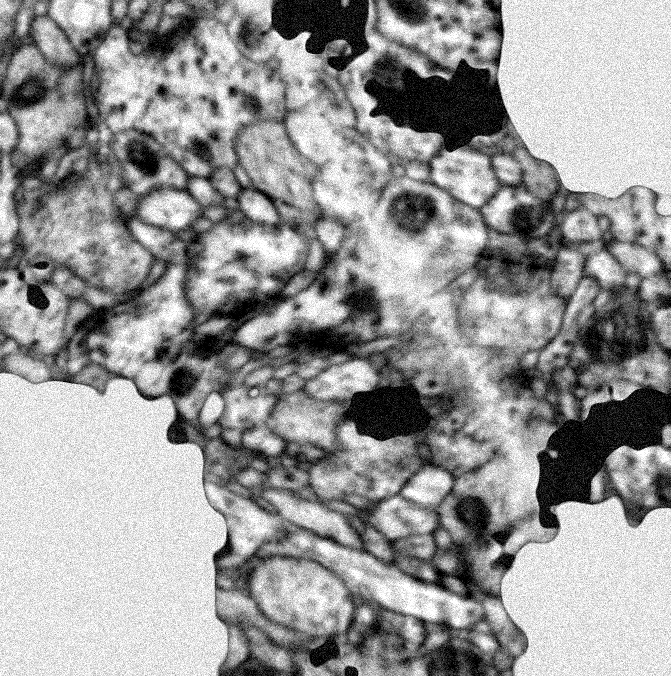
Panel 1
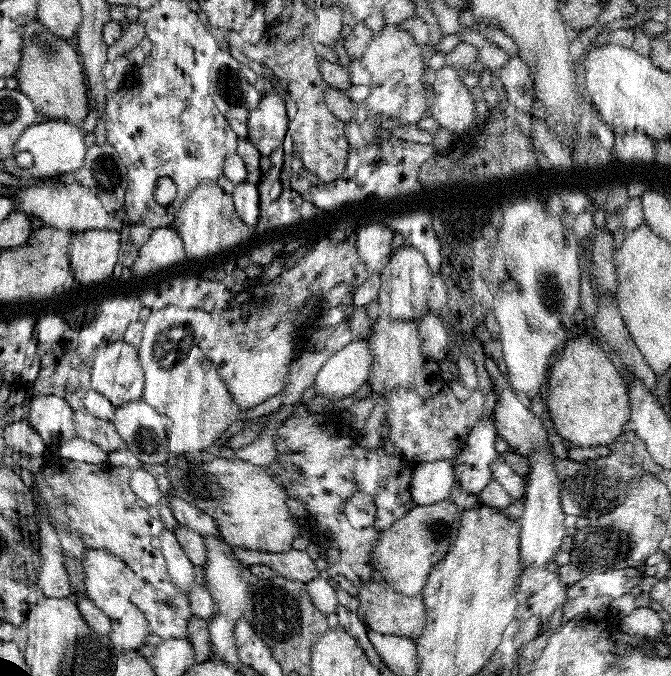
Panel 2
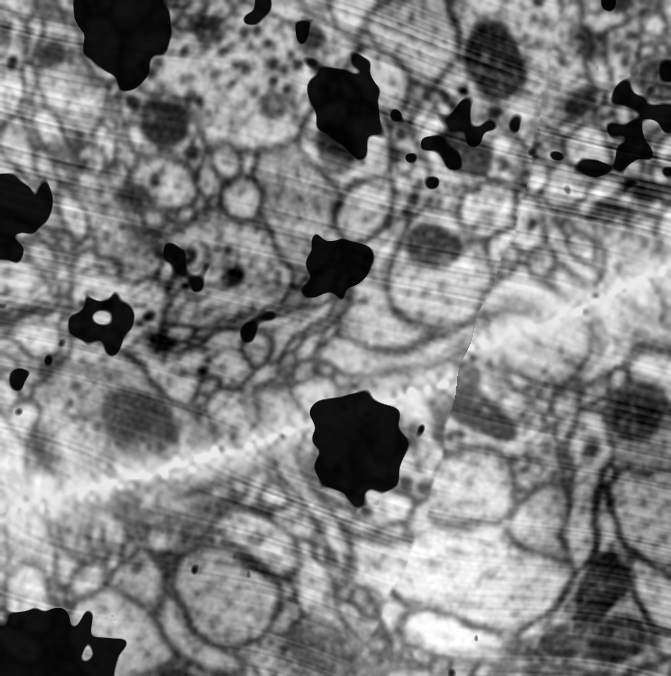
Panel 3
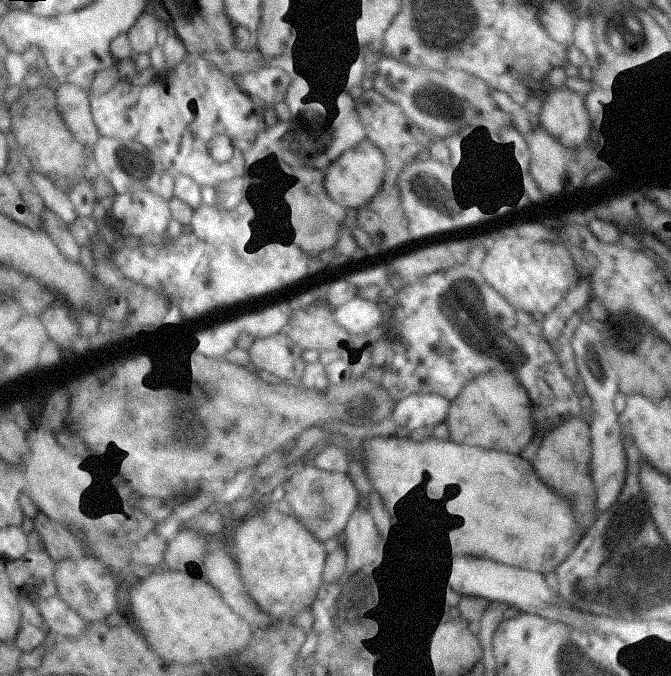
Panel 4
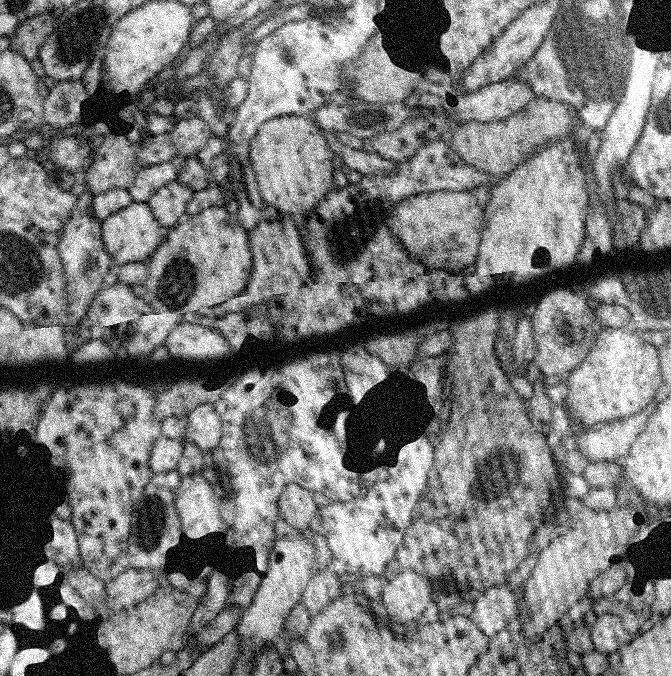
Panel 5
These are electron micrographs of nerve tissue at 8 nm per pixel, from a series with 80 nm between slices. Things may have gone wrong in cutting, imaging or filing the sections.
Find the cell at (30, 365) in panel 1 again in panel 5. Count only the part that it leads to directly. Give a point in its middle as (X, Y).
(406, 596)

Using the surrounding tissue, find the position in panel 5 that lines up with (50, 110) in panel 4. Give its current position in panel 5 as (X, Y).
(108, 633)

